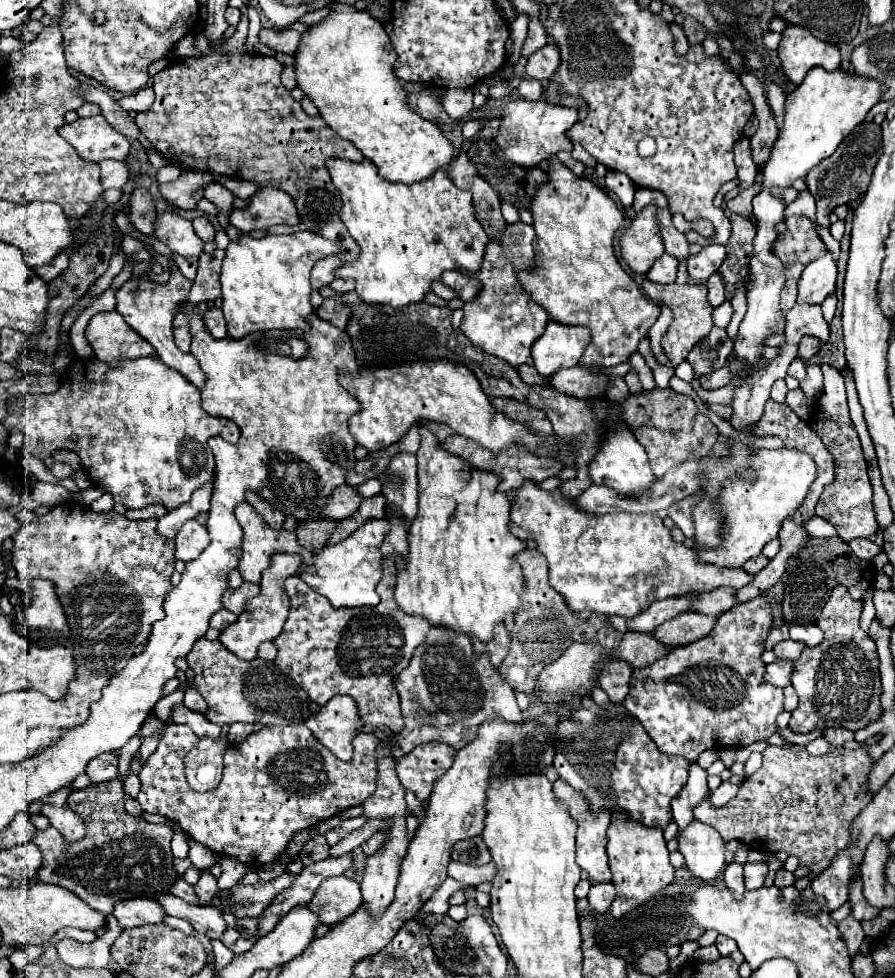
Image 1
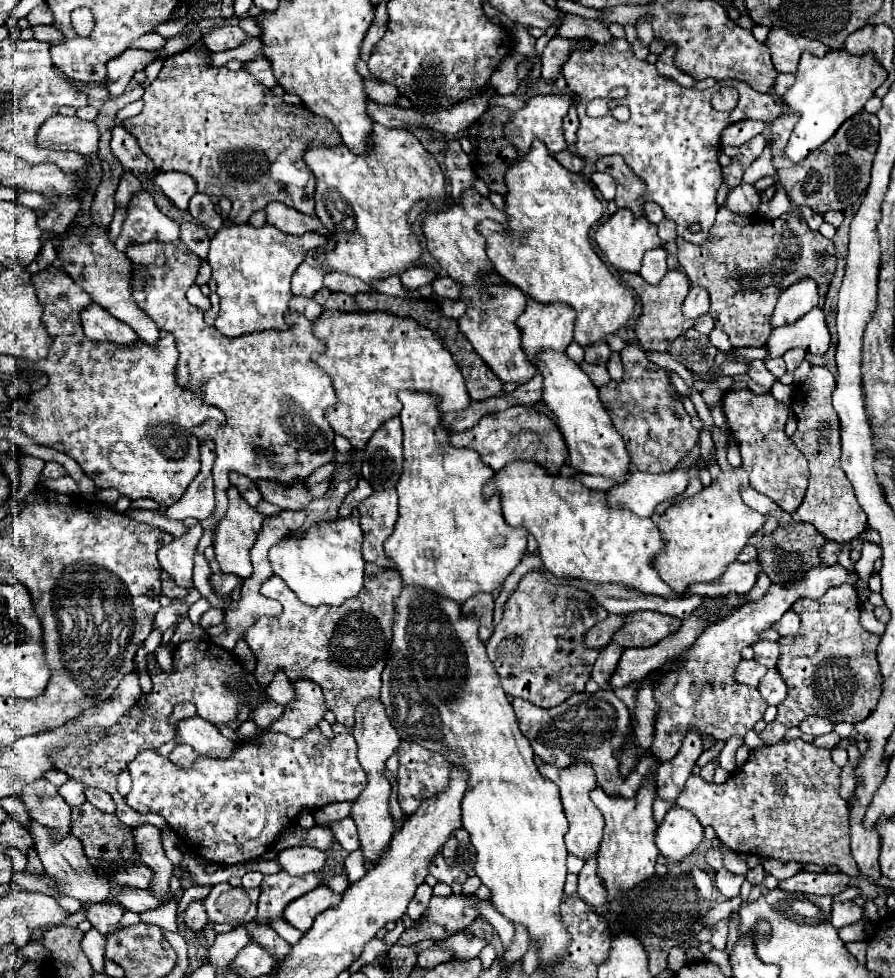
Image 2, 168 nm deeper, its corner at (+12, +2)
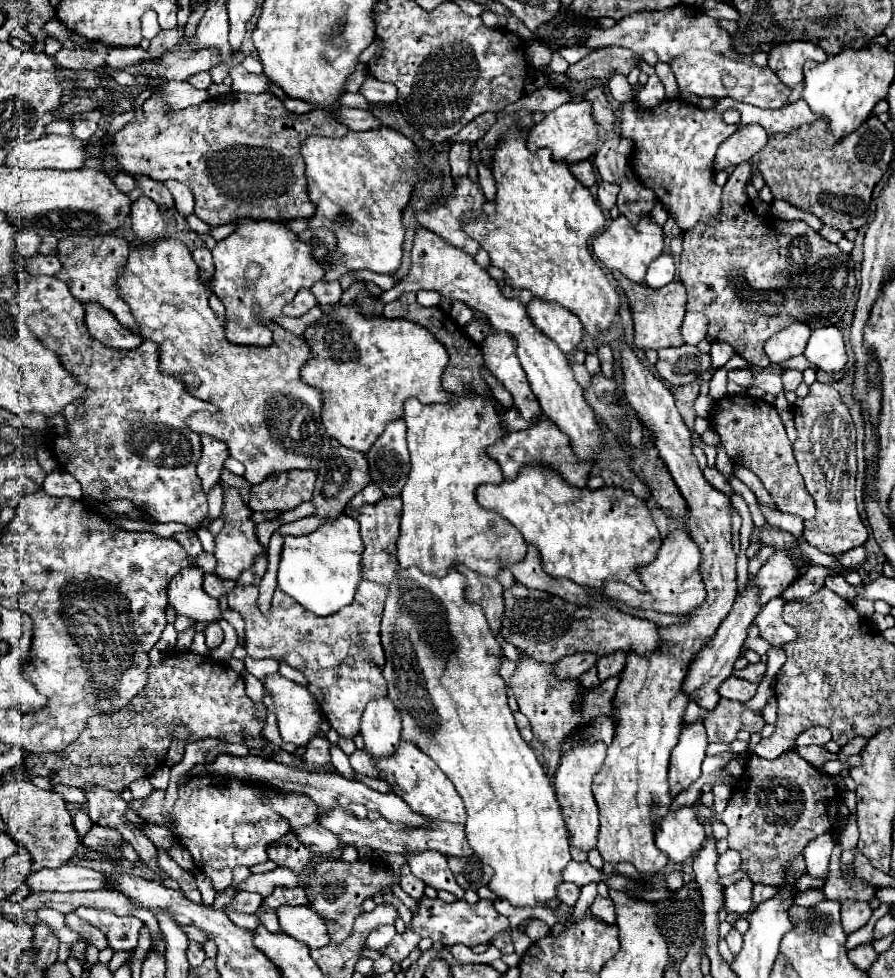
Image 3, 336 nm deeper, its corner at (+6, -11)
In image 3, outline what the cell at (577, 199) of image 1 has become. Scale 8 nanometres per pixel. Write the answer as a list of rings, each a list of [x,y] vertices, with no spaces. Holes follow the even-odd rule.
[[[510,131],[510,135],[502,141],[502,147],[498,147],[492,163],[492,173],[498,187],[496,213],[490,215],[488,219],[468,223],[464,231],[470,237],[474,237],[480,243],[480,247],[490,255],[492,265],[506,273],[504,283],[508,287],[528,289],[534,293],[534,297],[538,297],[526,305],[528,317],[546,337],[550,337],[558,345],[562,353],[570,353],[582,341],[584,331],[590,337],[598,337],[600,333],[606,333],[620,311],[618,291],[610,285],[606,273],[600,269],[600,265],[592,259],[590,253],[590,239],[604,229],[606,219],[602,209],[598,207],[598,201],[590,195],[588,187],[584,187],[582,183],[578,183],[578,179],[574,179],[574,175],[568,169],[568,163],[552,161],[548,149],[538,149],[536,153],[530,153],[524,141],[526,141],[524,133],[518,135],[518,131]]]

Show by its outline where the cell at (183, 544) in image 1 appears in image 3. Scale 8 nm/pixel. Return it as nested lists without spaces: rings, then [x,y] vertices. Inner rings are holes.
[[[198,567],[182,569],[168,585],[168,599],[178,615],[188,615],[194,621],[216,621],[222,617],[219,600],[202,591],[202,577]]]

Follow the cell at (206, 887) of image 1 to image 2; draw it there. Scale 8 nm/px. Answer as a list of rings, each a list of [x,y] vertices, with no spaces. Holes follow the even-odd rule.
[[[192,902],[188,906],[188,910],[184,912],[184,924],[188,930],[192,930],[196,936],[200,936],[204,932],[208,918],[206,918],[206,910],[202,906],[202,902]]]

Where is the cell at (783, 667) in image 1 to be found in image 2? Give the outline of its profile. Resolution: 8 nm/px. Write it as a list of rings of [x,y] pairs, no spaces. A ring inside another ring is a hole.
[[[742,660],[740,666],[736,666],[736,682],[746,686],[758,686],[764,674],[766,674],[766,666],[760,666],[754,660]]]

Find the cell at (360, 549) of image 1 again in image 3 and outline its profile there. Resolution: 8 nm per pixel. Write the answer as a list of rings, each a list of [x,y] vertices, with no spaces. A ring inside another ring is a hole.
[[[340,515],[334,523],[324,523],[304,537],[286,537],[278,567],[278,587],[294,597],[306,611],[316,615],[332,615],[354,601],[362,581],[364,543],[360,525],[350,515]]]

